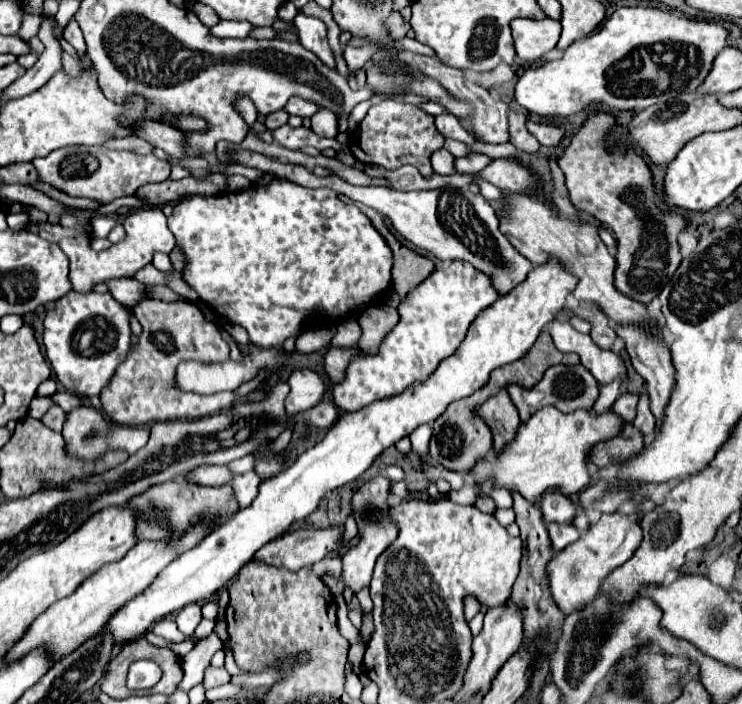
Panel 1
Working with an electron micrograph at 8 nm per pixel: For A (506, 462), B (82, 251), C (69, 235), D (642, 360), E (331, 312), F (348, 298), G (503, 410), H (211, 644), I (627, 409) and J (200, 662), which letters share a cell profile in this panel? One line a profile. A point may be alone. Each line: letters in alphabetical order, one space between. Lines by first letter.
A
B C
D
E F
G
H J
I

